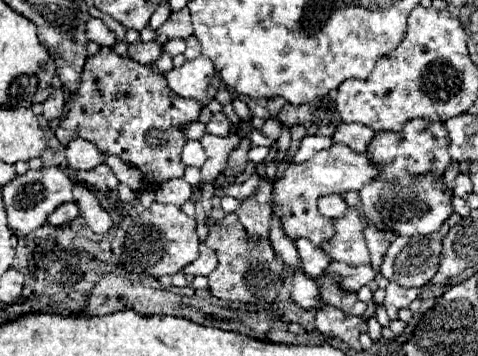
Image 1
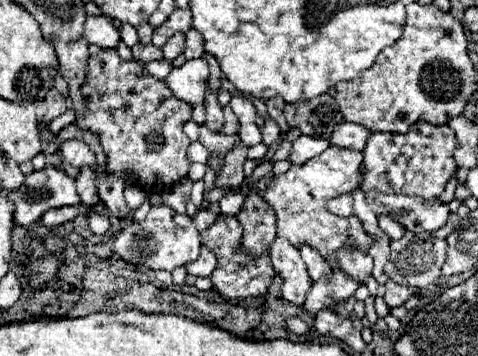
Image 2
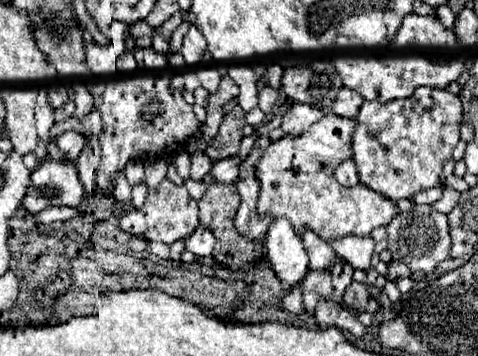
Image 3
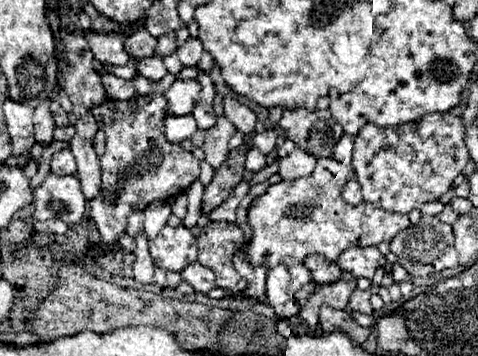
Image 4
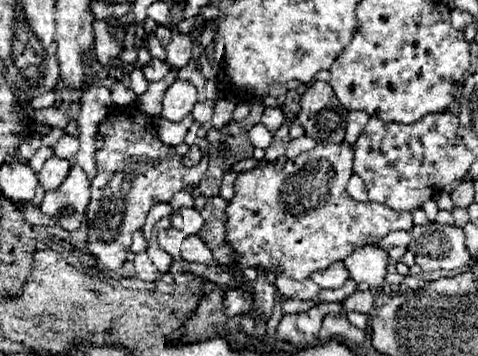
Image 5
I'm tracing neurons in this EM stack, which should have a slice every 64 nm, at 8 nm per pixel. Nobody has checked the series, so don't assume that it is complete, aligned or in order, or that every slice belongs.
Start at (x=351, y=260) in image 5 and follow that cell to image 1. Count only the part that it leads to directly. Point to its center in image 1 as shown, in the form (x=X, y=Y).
(x=425, y=207)

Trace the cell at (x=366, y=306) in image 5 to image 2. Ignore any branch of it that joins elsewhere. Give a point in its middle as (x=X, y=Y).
(x=353, y=309)

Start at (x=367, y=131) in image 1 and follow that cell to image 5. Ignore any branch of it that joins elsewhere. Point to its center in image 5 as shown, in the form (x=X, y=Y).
(x=357, y=121)

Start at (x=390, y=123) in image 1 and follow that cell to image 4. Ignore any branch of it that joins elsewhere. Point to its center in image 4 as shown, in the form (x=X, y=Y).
(x=422, y=64)

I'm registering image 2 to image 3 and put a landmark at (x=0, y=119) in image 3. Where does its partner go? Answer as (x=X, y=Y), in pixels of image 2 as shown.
(x=0, y=127)

